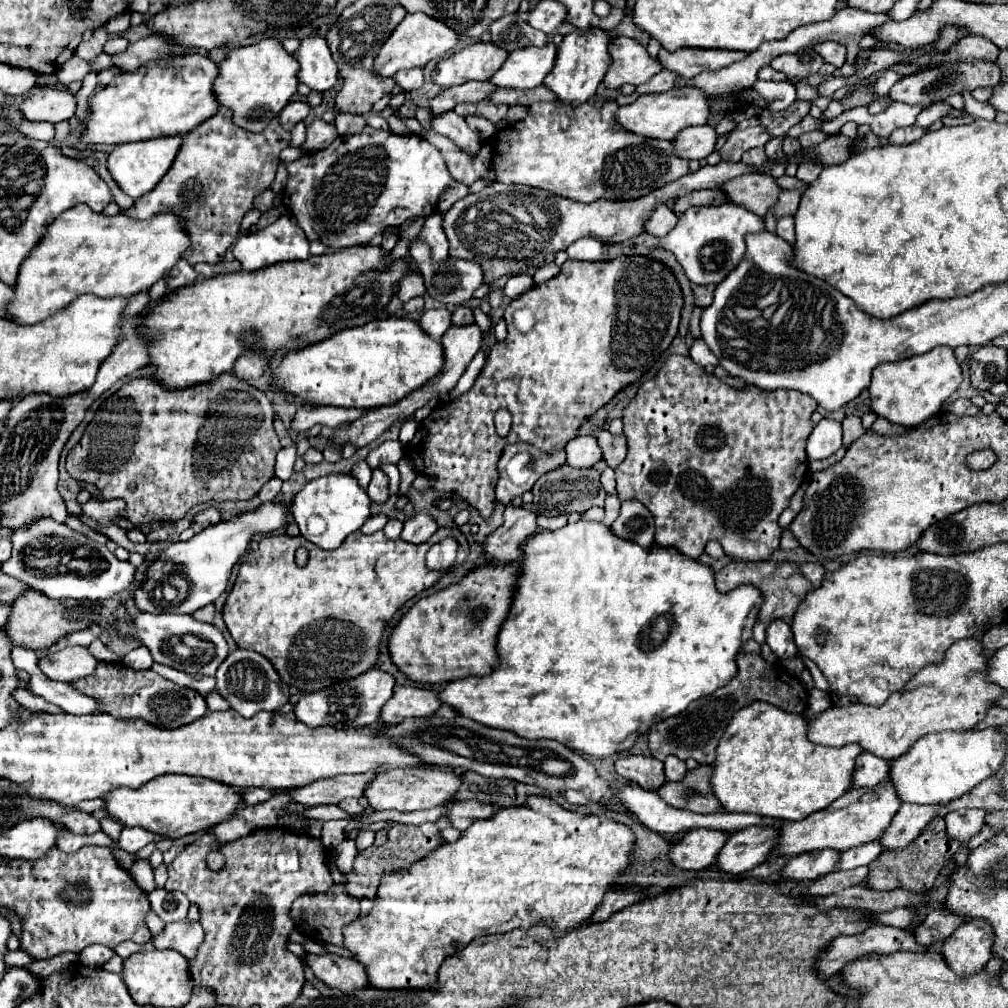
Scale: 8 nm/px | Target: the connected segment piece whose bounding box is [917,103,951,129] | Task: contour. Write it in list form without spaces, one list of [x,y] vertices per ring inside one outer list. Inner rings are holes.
[[[935,103],[935,105],[927,107],[925,111],[921,111],[921,113],[917,115],[917,125],[923,127],[923,129],[929,129],[935,121],[943,119],[949,111],[951,111],[949,105],[945,105],[945,103]]]

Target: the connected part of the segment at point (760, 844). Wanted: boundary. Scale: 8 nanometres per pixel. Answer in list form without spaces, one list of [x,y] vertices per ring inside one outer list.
[[[745,829],[729,835],[721,847],[715,867],[719,871],[737,875],[761,865],[775,847],[777,829]]]

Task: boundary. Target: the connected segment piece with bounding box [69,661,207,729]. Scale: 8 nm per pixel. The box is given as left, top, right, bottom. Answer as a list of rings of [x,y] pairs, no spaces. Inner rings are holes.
[[[99,661],[97,669],[91,675],[79,681],[71,681],[69,685],[87,697],[93,697],[99,703],[99,713],[109,713],[115,719],[143,719],[149,725],[163,729],[189,725],[207,713],[205,699],[197,691],[183,689],[151,669],[135,671],[121,663]]]

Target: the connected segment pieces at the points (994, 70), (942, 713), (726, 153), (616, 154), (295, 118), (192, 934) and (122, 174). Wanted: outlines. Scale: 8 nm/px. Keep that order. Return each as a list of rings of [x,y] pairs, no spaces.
[[[977,61],[977,63],[959,63],[959,65],[939,65],[935,69],[929,71],[921,71],[919,75],[909,75],[899,79],[891,91],[889,97],[897,103],[909,103],[909,105],[917,105],[917,103],[931,103],[931,101],[939,101],[945,99],[953,93],[959,93],[959,89],[963,87],[995,87],[1001,79],[1001,71],[995,63],[985,63],[985,61]]]
[[[961,639],[951,649],[947,649],[945,659],[935,665],[923,667],[915,677],[911,677],[901,691],[891,693],[891,697],[881,705],[831,705],[829,709],[813,715],[807,727],[807,739],[811,743],[843,747],[847,743],[857,743],[867,753],[881,759],[897,759],[917,737],[937,731],[967,731],[977,725],[991,707],[991,703],[1005,693],[997,685],[989,683],[987,677],[987,655],[979,639]]]
[[[761,125],[755,127],[745,127],[745,129],[735,129],[727,135],[725,145],[719,149],[721,161],[731,161],[737,163],[741,161],[741,155],[753,147],[763,147],[769,141],[769,133],[761,129]]]
[[[599,95],[591,97],[587,103],[579,107],[565,107],[557,103],[537,103],[529,105],[529,113],[523,121],[513,123],[511,127],[505,127],[497,131],[493,137],[481,145],[479,153],[475,157],[463,153],[451,139],[445,135],[439,135],[435,131],[427,131],[427,139],[443,153],[443,159],[449,167],[451,177],[457,183],[471,185],[479,179],[485,181],[485,185],[493,181],[501,181],[505,185],[529,185],[535,189],[545,189],[549,193],[561,195],[565,199],[581,201],[581,203],[593,203],[597,199],[609,199],[609,201],[629,201],[639,199],[647,193],[651,193],[657,187],[663,187],[679,177],[683,177],[689,169],[687,161],[681,161],[677,155],[673,155],[673,143],[671,141],[657,141],[647,137],[635,137],[635,133],[625,133],[615,123],[615,111],[619,105],[615,101],[601,101]]]
[[[293,101],[293,103],[285,105],[285,109],[281,109],[277,119],[279,119],[279,123],[281,123],[281,127],[285,131],[293,131],[293,127],[297,123],[301,123],[301,121],[305,121],[309,117],[309,111],[311,111],[311,107],[307,103]]]
[[[179,921],[179,923],[167,923],[165,929],[155,935],[153,939],[155,949],[175,949],[183,957],[195,957],[201,941],[203,941],[203,929],[199,921]]]
[[[161,137],[161,139],[149,139],[149,141],[137,141],[137,143],[125,143],[115,147],[107,157],[107,169],[113,177],[113,181],[119,185],[123,193],[137,199],[149,193],[161,177],[169,171],[169,165],[173,163],[177,149],[181,147],[181,137]]]

